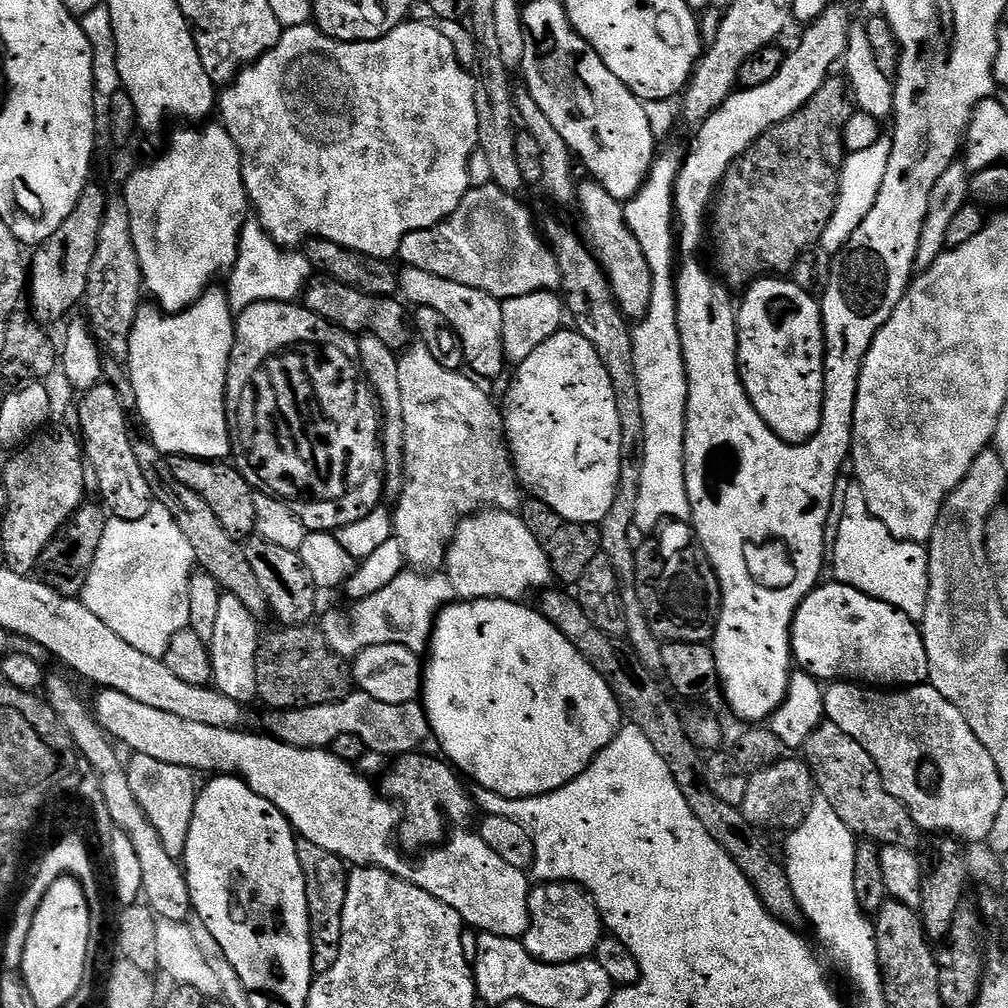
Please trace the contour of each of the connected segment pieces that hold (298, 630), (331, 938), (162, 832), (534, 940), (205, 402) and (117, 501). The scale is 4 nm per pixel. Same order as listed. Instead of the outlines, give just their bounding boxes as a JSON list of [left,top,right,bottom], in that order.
[[256,626,354,710],[296,838,349,974],[126,755,198,858],[522,882,605,964],[126,290,236,458],[78,382,154,520]]

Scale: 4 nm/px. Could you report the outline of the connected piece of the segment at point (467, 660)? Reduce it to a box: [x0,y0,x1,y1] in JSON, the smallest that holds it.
[422,600,622,800]

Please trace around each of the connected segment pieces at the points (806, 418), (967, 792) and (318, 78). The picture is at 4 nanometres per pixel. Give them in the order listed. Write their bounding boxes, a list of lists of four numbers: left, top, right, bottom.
[[736,274,824,444],[822,682,1006,842],[218,22,478,260]]

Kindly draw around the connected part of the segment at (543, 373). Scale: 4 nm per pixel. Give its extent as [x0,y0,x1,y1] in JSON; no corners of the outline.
[502,330,622,526]

